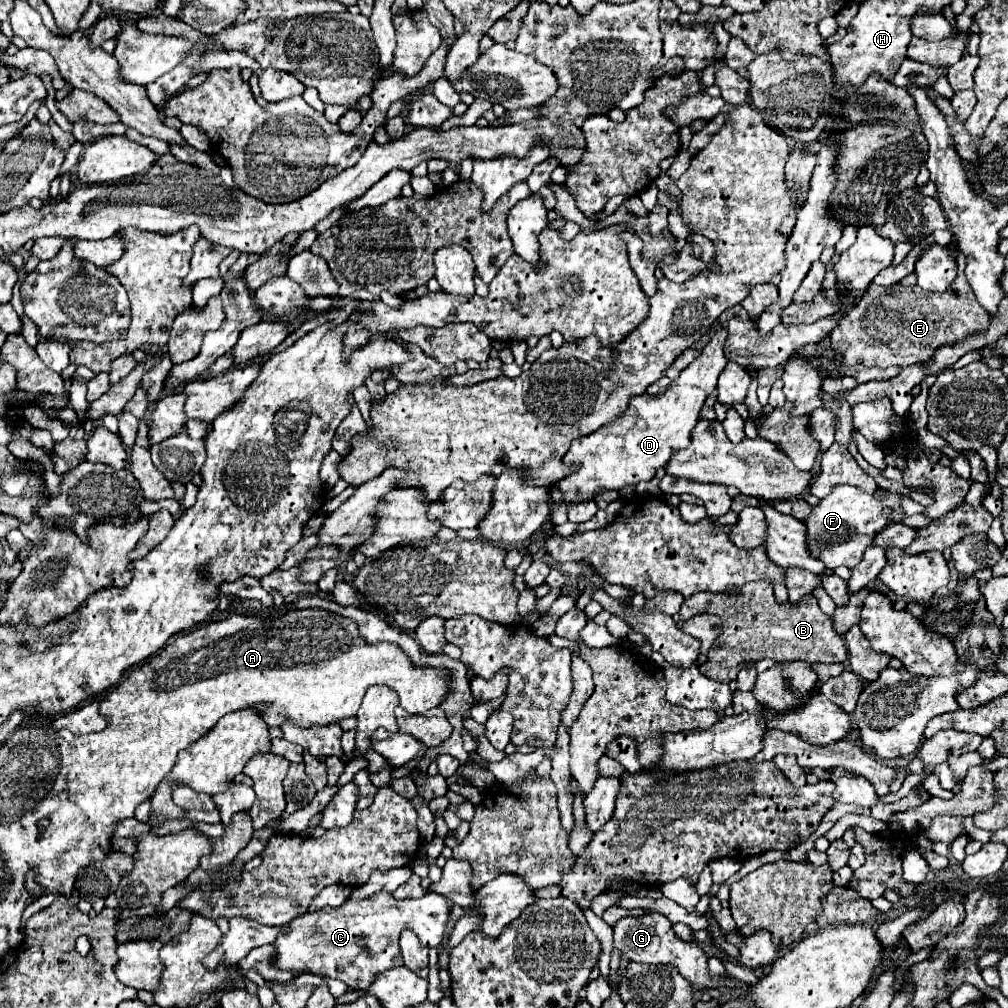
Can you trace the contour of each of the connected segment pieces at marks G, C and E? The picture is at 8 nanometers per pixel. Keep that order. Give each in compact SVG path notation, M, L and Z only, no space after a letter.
M646 913L646 915L640 915L640 917L634 917L634 915L626 915L622 919L618 919L614 923L614 947L620 949L620 953L630 959L630 961L640 961L640 963L670 963L670 965L676 965L676 969L680 969L680 973L692 981L694 985L698 987L716 987L716 989L722 989L722 993L734 989L738 991L738 981L728 979L726 987L724 987L724 981L718 979L710 981L708 977L708 959L706 959L706 953L698 947L698 945L690 945L686 941L682 941L674 929L672 929L672 923L662 915L662 913Z
M376 893L366 899L346 899L340 907L324 907L318 911L308 911L304 915L294 917L288 925L280 927L280 933L274 941L274 955L272 963L280 971L292 971L292 973L312 973L320 977L340 979L352 989L366 989L372 983L372 977L376 977L382 971L394 969L400 965L400 947L398 937L404 927L416 931L420 937L420 943L424 947L436 947L444 937L444 925L448 921L450 909L446 907L446 899L438 893L426 893L422 899L394 899L390 893Z
M960 253L958 255L958 277L956 281L950 285L948 291L944 293L928 293L924 289L920 289L918 285L902 285L902 283L894 283L892 287L882 287L872 283L868 287L868 291L860 297L860 301L848 311L844 313L836 327L832 329L832 347L836 351L840 351L842 359L836 361L838 367L842 365L866 365L866 367L892 367L892 365L912 365L912 363L920 363L920 361L928 361L932 357L932 353L936 353L936 349L940 345L954 345L958 341L964 341L970 335L978 335L988 331L988 313L984 313L984 307L976 301L976 295L972 293L972 287L968 285L966 277L964 277L964 267L966 267L966 257Z

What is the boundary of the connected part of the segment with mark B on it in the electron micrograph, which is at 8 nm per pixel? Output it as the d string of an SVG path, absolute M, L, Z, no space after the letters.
M754 581L752 585L744 585L744 593L736 593L732 597L730 593L698 593L696 597L690 597L684 601L680 609L680 619L690 619L696 613L714 613L720 619L724 619L722 633L718 641L714 641L714 647L708 653L708 661L700 665L700 673L704 673L710 679L730 683L732 675L738 671L738 667L746 661L760 661L760 659L774 659L774 661L808 661L808 663L844 663L848 659L848 649L844 643L844 637L836 633L834 621L830 615L822 613L818 607L816 597L804 597L804 601L798 605L798 609L792 609L790 603L780 605L774 599L772 585L766 581Z

